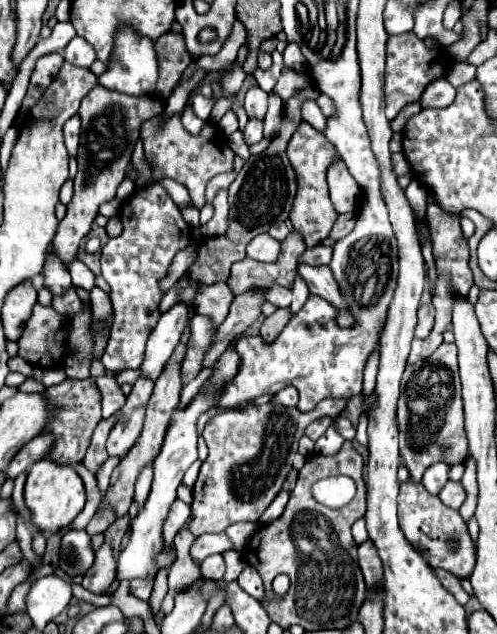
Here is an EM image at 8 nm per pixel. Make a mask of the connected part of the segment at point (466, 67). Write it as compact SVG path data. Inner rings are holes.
M455 63L449 73L447 73L447 81L453 85L453 87L461 87L465 83L469 83L471 79L475 79L475 67L469 65L469 63Z

